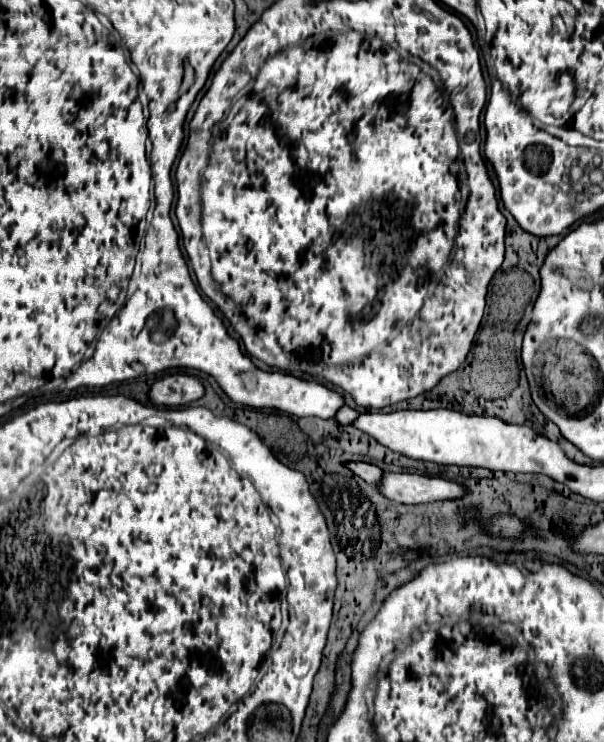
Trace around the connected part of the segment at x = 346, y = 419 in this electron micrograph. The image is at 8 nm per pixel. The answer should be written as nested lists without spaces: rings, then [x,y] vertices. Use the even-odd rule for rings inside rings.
[[[343,405],[343,407],[337,411],[337,415],[335,415],[335,421],[339,421],[341,425],[349,425],[349,423],[353,423],[353,419],[355,419],[357,415],[359,415],[359,413],[357,413],[355,409],[351,409],[351,407]]]

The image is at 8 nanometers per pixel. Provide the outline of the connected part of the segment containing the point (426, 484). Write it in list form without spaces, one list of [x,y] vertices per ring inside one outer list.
[[[383,471],[377,489],[389,501],[405,505],[429,503],[437,499],[457,499],[465,491],[465,487],[445,481],[441,477],[425,477],[415,473],[393,473],[393,471]]]

